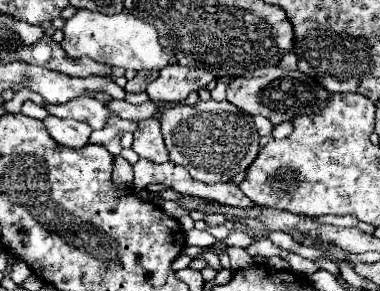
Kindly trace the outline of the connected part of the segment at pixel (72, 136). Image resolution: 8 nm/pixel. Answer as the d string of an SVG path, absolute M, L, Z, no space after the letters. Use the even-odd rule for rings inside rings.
M48 116L44 120L44 126L48 128L48 134L62 146L68 148L84 148L88 146L88 138L92 134L92 128L86 122L78 120L64 120L56 116Z

